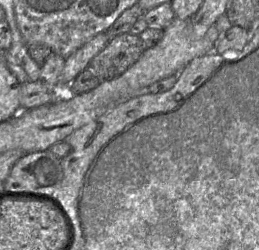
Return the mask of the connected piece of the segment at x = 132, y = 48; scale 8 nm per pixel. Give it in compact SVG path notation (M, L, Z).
M130 33L118 35L91 59L87 69L101 82L116 78L135 64L145 49L139 36Z

